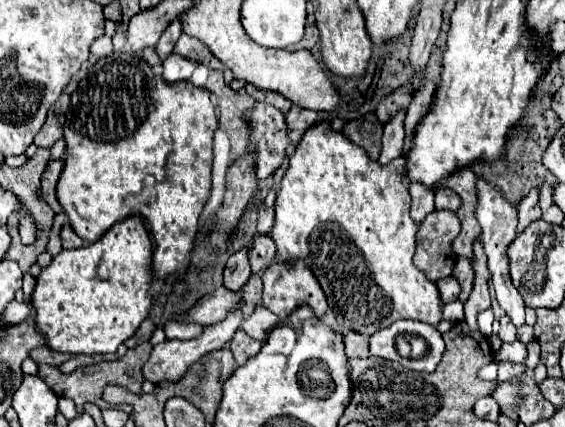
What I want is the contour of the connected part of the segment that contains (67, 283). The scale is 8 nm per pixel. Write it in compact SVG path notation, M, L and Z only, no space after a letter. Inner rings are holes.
M130 215L124 221L114 223L102 235L102 239L98 239L92 245L60 251L60 255L56 255L52 263L42 269L40 277L36 279L36 289L32 293L32 305L36 309L36 325L46 335L46 345L56 351L66 351L72 355L114 353L118 345L130 339L140 327L140 323L148 317L154 305L154 297L150 293L152 279L154 279L152 247L140 215Z

